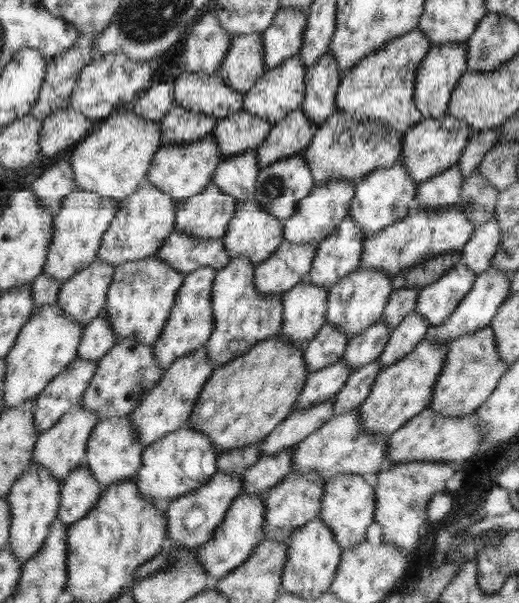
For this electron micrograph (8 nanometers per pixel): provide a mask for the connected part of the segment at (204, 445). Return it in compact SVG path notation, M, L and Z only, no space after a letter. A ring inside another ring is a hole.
M187 423L180 427L180 429L167 433L158 441L145 447L141 454L142 461L140 469L137 469L136 475L132 480L136 481L135 484L137 485L139 494L145 497L145 499L153 501L160 511L165 511L168 505L170 505L171 500L174 500L176 497L182 497L188 492L198 489L219 471L217 466L218 453L215 451L215 447L213 447L209 437L201 431L192 429ZM188 449L200 449L202 455L204 455L204 461L208 463L206 465L208 469L204 467L204 475L198 481L192 481L182 471L182 461L184 461Z

